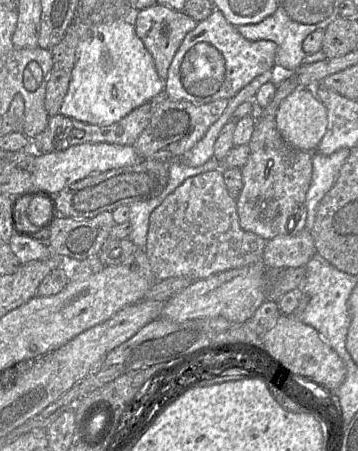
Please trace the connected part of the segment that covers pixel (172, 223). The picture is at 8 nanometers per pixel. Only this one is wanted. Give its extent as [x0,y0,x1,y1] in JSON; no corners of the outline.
[145,170,266,282]

